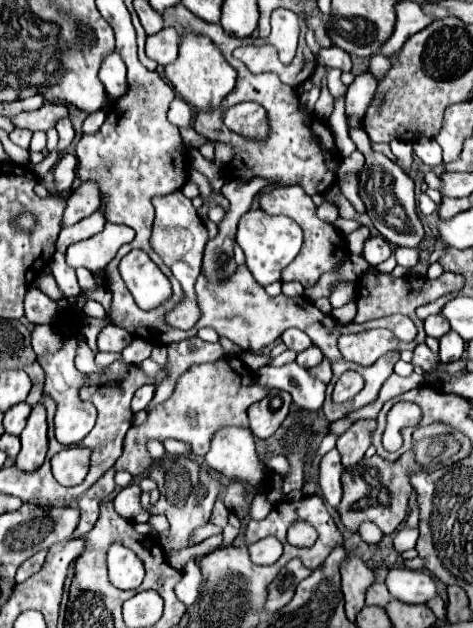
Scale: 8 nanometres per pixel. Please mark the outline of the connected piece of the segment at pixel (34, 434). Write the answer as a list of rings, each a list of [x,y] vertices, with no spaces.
[[[38,402],[32,408],[32,414],[28,418],[26,428],[20,434],[22,450],[16,458],[16,466],[24,472],[36,470],[46,456],[48,450],[48,438],[46,438],[46,408],[42,402]]]

